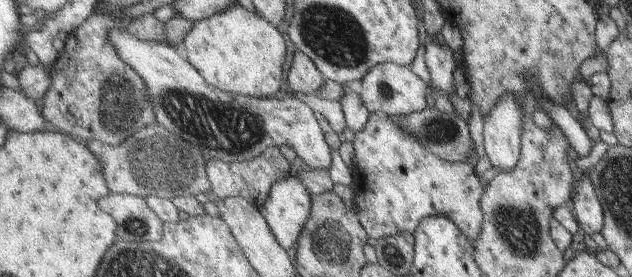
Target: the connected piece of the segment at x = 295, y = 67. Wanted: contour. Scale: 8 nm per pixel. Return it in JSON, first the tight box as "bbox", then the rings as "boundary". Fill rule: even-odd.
{"bbox":[286,49,324,95],"boundary":[[[295,49],[286,72],[286,84],[294,93],[302,95],[316,92],[324,82],[315,64],[298,49]]]}

